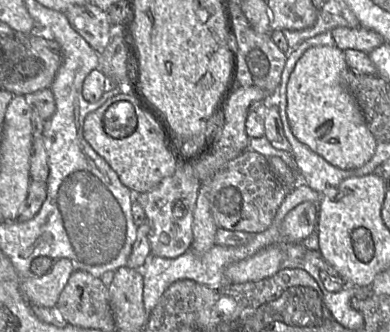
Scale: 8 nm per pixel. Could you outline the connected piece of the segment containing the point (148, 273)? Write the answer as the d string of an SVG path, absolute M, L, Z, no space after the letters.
M281 217L279 221L274 221L274 224L271 224L264 232L253 234L250 241L242 246L214 245L204 254L194 253L190 248L183 255L173 259L150 255L140 269L144 279L143 304L148 316L163 293L176 281L189 279L211 289L219 289L231 284L224 274L224 270L228 265L251 257L269 245L285 243L281 241L282 222L283 217Z

